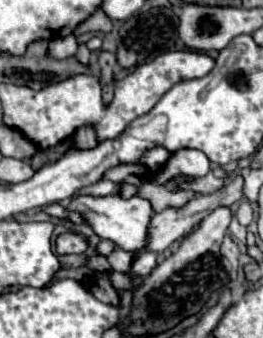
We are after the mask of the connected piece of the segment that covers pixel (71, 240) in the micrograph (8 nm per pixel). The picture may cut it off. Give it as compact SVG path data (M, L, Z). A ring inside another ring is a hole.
M66 233L58 237L58 253L60 255L68 255L68 253L82 253L88 247L86 239L82 235L74 235L74 233Z

